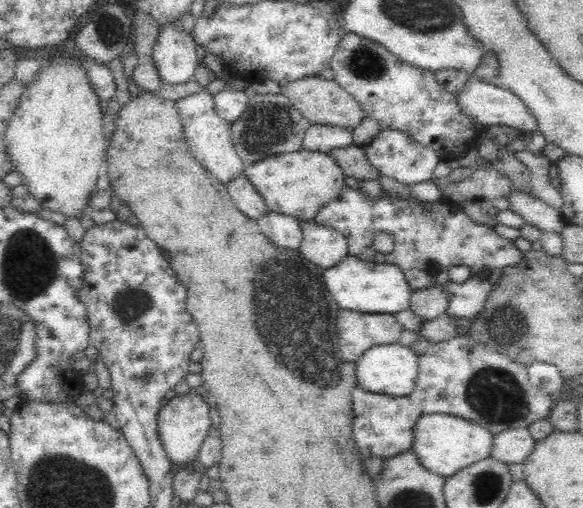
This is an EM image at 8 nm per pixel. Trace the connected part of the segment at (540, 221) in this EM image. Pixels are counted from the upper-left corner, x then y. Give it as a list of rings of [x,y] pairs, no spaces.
[[[511,193],[509,203],[510,210],[517,213],[524,221],[525,225],[537,227],[542,232],[560,234],[567,225],[562,213],[544,203],[534,195],[525,193]]]

